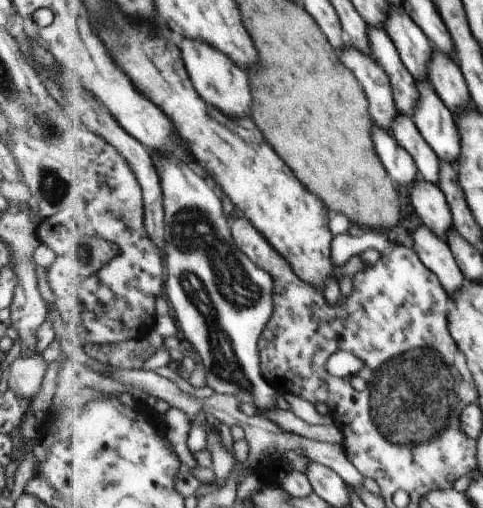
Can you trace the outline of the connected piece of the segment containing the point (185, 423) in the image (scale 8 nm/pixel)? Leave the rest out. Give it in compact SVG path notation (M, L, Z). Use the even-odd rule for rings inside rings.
M169 408L164 417L169 426L170 442L173 443L173 447L176 447L182 465L187 465L189 469L196 468L198 466L197 461L195 461L193 452L188 446L189 434L192 430L192 419L185 410L177 408Z

